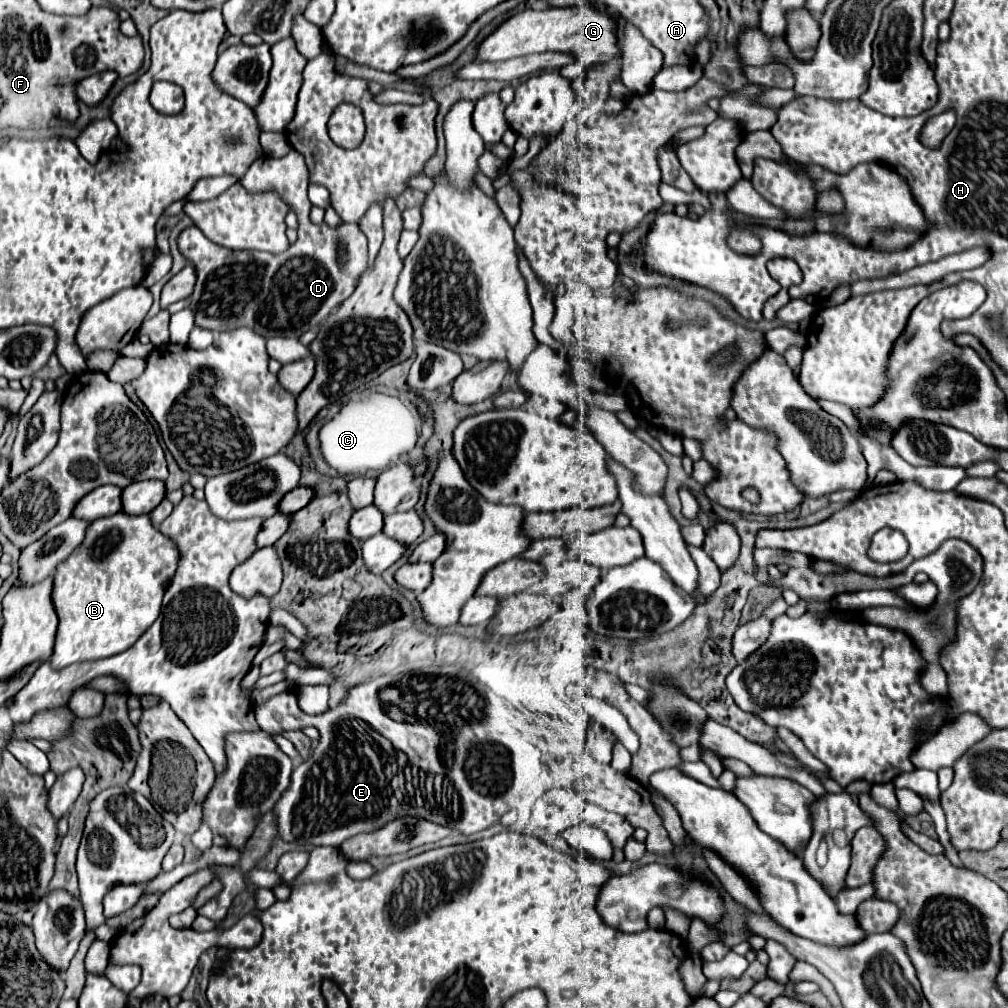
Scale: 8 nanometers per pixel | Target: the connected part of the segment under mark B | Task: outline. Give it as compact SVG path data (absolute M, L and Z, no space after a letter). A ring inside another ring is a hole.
M118 512L114 516L94 520L88 526L84 542L70 554L70 558L60 562L54 574L52 600L60 624L54 654L50 656L50 666L54 670L60 670L74 662L100 660L128 650L158 618L164 590L174 578L178 560L178 546L152 526L150 516L128 516L124 512Z

